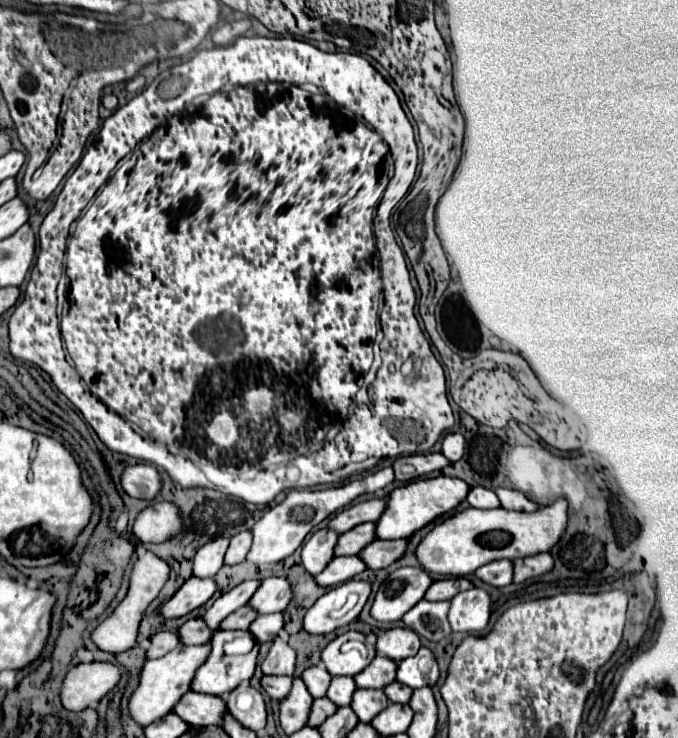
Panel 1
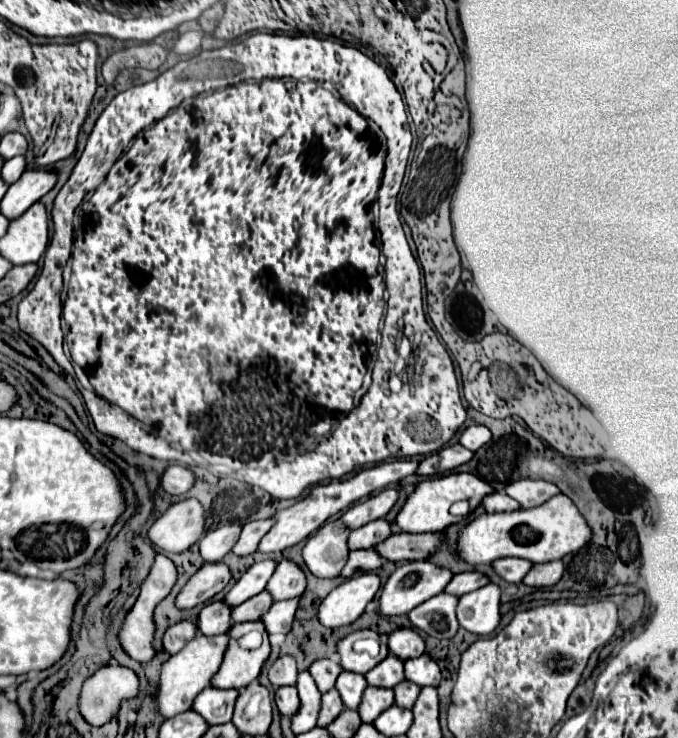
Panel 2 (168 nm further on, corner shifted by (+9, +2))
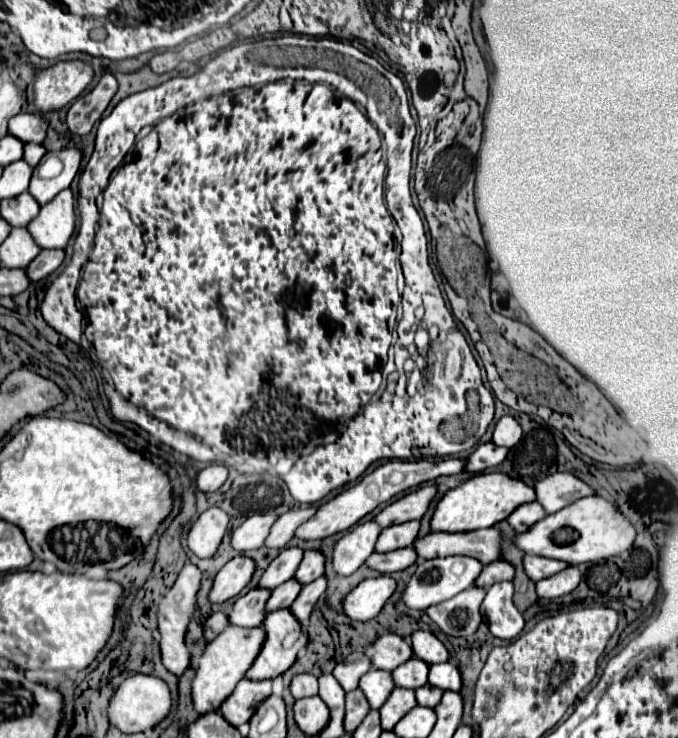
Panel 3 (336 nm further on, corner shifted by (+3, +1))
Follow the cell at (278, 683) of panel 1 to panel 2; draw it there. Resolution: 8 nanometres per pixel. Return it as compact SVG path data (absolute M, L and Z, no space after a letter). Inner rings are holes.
M278 687L274 691L274 701L278 705L278 711L282 715L292 715L296 711L296 705L300 705L300 699L296 697L296 687Z

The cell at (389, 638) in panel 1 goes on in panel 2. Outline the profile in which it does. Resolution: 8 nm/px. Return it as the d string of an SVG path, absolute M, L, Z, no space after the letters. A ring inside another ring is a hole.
M396 629L388 635L388 651L398 659L412 659L424 653L424 641L414 629Z

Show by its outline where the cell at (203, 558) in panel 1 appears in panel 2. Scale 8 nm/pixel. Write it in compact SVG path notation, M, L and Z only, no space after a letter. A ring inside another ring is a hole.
M230 523L230 525L218 527L210 533L206 533L198 543L202 559L206 563L218 563L226 553L230 553L238 535L240 535L240 525L238 523Z

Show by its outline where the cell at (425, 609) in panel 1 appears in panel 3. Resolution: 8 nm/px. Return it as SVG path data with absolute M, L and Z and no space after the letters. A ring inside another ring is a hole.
M470 586L468 590L456 594L454 598L430 606L426 612L446 636L458 636L458 638L472 636L482 624L480 604L484 596L486 596L486 588Z

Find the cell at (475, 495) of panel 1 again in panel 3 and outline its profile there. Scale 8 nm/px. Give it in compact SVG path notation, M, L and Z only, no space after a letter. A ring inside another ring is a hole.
M530 502L526 506L520 506L510 518L508 524L516 530L516 532L526 532L530 530L530 526L534 526L536 522L540 522L546 516L544 508L538 502Z

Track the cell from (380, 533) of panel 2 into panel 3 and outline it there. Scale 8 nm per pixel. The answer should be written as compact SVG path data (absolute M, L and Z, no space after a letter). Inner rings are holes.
M412 520L406 524L384 528L382 534L378 536L376 552L392 552L398 548L412 546L418 538L418 532L420 532L420 520Z

